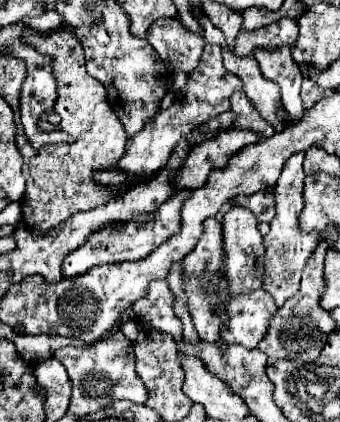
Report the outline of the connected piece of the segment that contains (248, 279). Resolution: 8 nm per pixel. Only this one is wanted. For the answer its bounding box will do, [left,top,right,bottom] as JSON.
[222,206,264,298]

